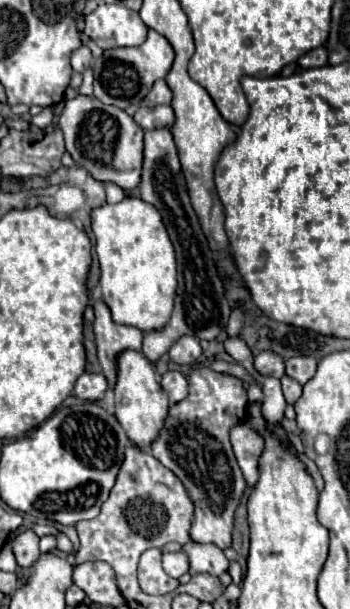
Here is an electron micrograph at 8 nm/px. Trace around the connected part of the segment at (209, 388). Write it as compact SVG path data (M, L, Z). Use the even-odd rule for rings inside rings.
M206 366L192 370L188 386L188 398L170 406L166 426L150 446L150 452L182 480L196 506L190 530L192 540L216 544L224 550L232 544L232 516L244 494L244 476L234 460L228 432L232 426L244 422L248 404L246 388L240 378L212 372Z

